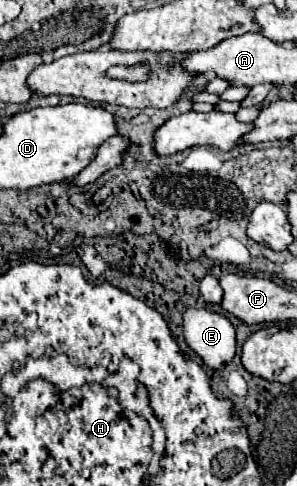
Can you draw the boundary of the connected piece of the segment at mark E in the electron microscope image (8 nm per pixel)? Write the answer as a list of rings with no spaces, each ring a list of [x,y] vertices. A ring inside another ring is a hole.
[[[189,308],[183,316],[183,336],[187,346],[201,356],[203,364],[221,372],[235,356],[233,324],[207,308]]]

